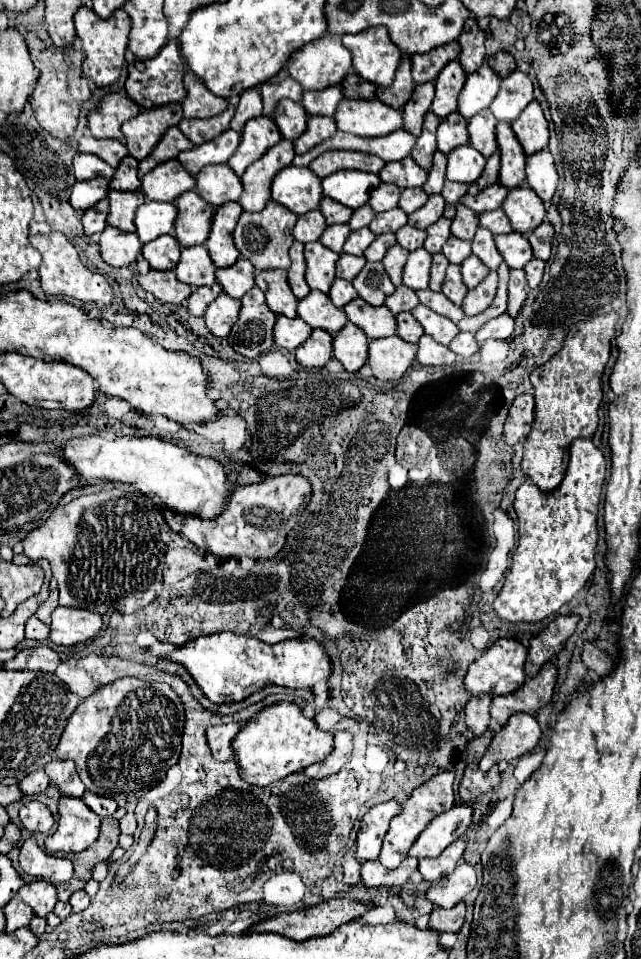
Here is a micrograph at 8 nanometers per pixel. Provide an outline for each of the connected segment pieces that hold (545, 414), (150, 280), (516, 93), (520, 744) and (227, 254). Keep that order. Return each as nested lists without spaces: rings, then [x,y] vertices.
[[[595,315],[585,321],[573,323],[563,341],[563,347],[531,373],[533,397],[535,397],[535,421],[525,439],[523,471],[543,491],[555,489],[565,475],[569,463],[569,445],[577,437],[593,437],[599,425],[601,375],[611,357],[611,337],[619,315]]]
[[[151,269],[147,275],[139,275],[139,285],[153,293],[157,299],[165,303],[183,303],[191,295],[191,287],[179,283],[175,271],[155,271]]]
[[[515,69],[509,77],[505,77],[501,81],[501,89],[497,93],[497,97],[493,99],[493,103],[489,105],[491,113],[501,119],[501,121],[515,121],[521,111],[533,101],[533,81],[529,75],[525,75],[523,71]]]
[[[515,713],[507,725],[495,733],[491,745],[487,747],[487,753],[479,761],[479,769],[489,771],[499,761],[519,759],[521,755],[533,751],[539,739],[541,727],[537,719],[529,713]]]
[[[231,201],[231,203],[221,205],[213,217],[211,233],[207,239],[207,249],[215,267],[233,265],[239,259],[239,251],[235,251],[235,243],[233,243],[233,229],[241,213],[243,209],[239,207],[239,203]]]

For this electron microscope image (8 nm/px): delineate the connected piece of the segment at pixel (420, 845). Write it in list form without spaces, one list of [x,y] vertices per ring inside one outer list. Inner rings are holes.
[[[455,805],[451,811],[445,811],[443,815],[435,817],[427,825],[427,831],[423,831],[423,835],[411,845],[409,855],[417,859],[441,855],[441,851],[453,841],[457,841],[471,825],[471,815],[471,805]]]

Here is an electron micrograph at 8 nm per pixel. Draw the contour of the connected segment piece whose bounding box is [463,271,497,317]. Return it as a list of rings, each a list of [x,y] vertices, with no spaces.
[[[491,271],[477,287],[467,291],[467,297],[463,299],[463,311],[465,315],[477,315],[481,311],[485,311],[493,297],[495,297],[495,289],[497,289],[497,273]]]

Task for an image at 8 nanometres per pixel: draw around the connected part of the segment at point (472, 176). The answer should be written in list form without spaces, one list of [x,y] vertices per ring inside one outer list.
[[[471,145],[457,147],[447,157],[449,157],[449,163],[447,163],[449,181],[459,181],[459,183],[471,185],[483,173],[485,157],[479,155],[479,151],[475,151]]]

